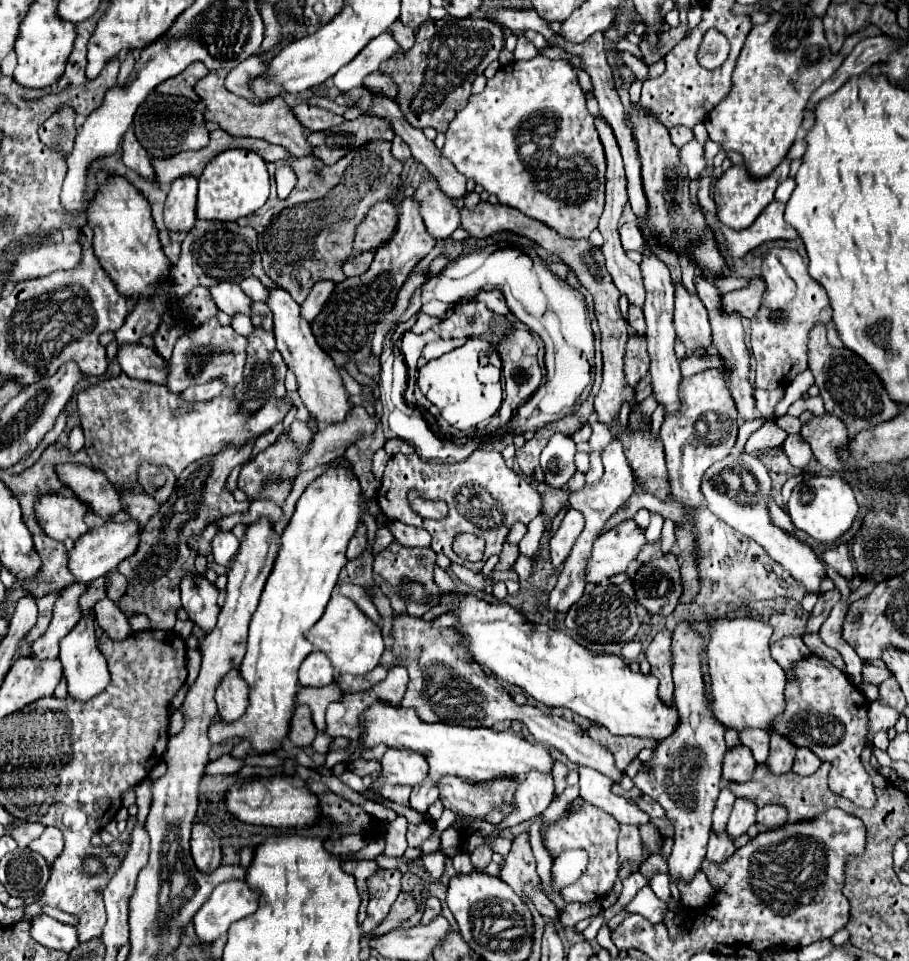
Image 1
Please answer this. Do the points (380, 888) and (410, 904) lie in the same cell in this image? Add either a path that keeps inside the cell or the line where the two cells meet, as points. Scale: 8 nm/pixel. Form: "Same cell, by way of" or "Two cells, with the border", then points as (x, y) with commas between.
Two cells, with the border (374, 936), (373, 931), (376, 931), (378, 926), (382, 925), (386, 916), (390, 913), (390, 908), (394, 905), (402, 891)

